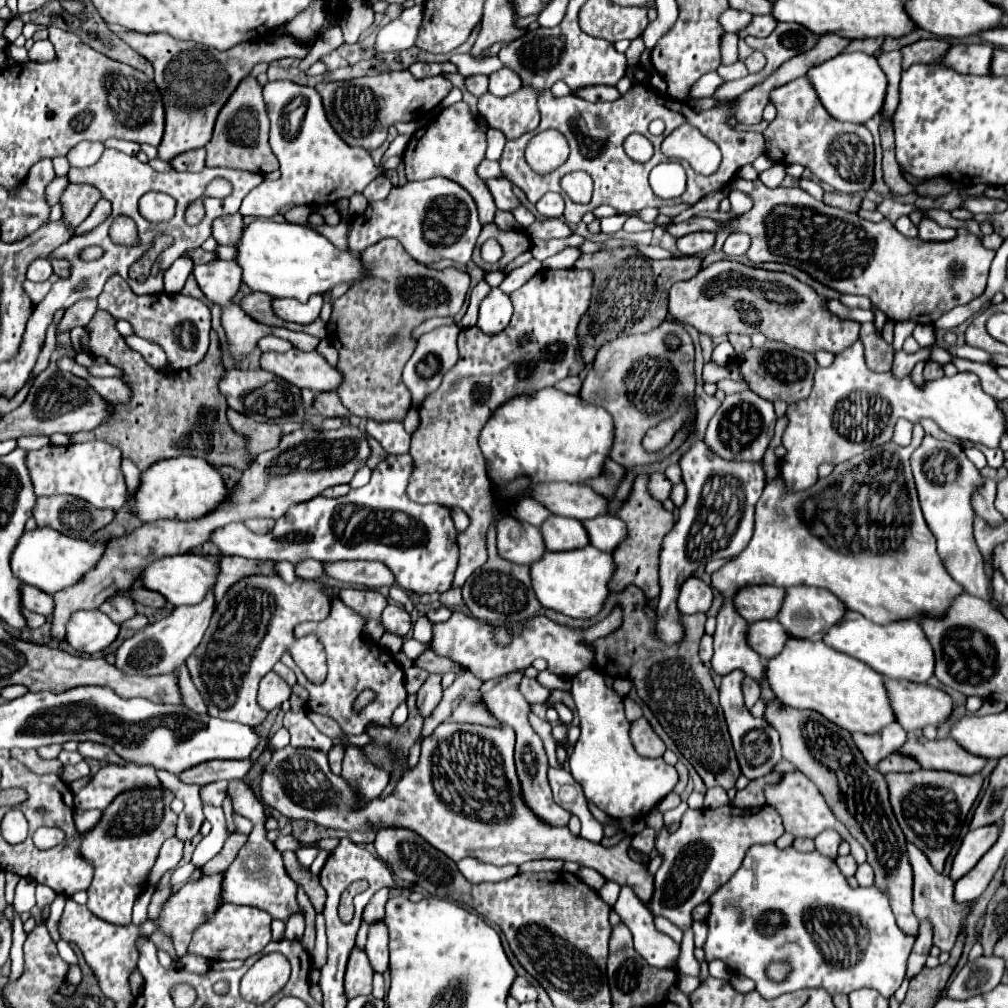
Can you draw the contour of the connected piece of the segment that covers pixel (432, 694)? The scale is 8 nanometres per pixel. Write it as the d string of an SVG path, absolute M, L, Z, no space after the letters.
M429 675L429 679L417 691L417 709L423 717L429 717L433 713L433 709L441 701L441 693L441 675Z

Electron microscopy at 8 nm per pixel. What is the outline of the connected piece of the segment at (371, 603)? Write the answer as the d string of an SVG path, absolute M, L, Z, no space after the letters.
M343 587L339 591L339 599L349 609L353 609L355 613L359 613L359 617L363 617L363 621L365 621L365 629L363 629L365 641L379 643L379 639L383 635L381 613L385 611L385 605L389 605L387 597L381 595L379 591L371 591L371 589Z

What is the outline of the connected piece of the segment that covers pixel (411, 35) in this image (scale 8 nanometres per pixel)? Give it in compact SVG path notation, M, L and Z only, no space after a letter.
M413 5L403 9L401 17L385 25L375 41L375 51L379 53L399 53L415 45L417 35L423 25L423 5Z

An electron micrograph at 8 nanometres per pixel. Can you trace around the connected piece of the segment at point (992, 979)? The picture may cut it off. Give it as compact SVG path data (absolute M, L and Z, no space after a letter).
M979 957L967 963L947 989L949 999L971 999L995 989L1001 983L1005 963L999 957Z

